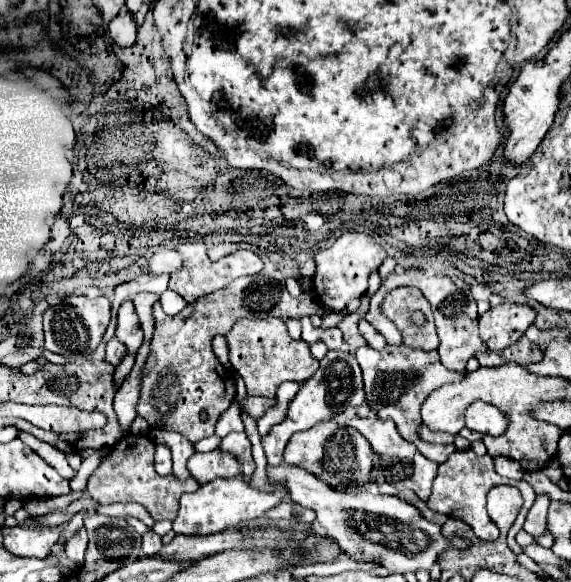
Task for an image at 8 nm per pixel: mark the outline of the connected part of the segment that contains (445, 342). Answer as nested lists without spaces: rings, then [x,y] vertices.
[[[408,268],[408,270],[392,272],[382,282],[378,292],[370,298],[370,310],[366,314],[366,320],[386,338],[388,344],[402,344],[402,336],[400,336],[398,328],[394,324],[390,324],[390,320],[380,314],[380,304],[382,304],[384,296],[390,290],[398,288],[398,286],[416,286],[416,288],[420,288],[424,292],[424,296],[428,298],[428,302],[432,304],[434,318],[436,318],[436,328],[438,328],[438,336],[440,336],[438,354],[440,354],[442,364],[446,364],[446,368],[456,370],[456,372],[464,372],[466,362],[472,356],[476,356],[480,352],[488,352],[486,344],[482,344],[482,338],[478,336],[478,310],[476,310],[476,300],[470,294],[470,286],[468,284],[456,286],[456,282],[452,278],[448,278],[448,276],[430,276],[420,268]]]

